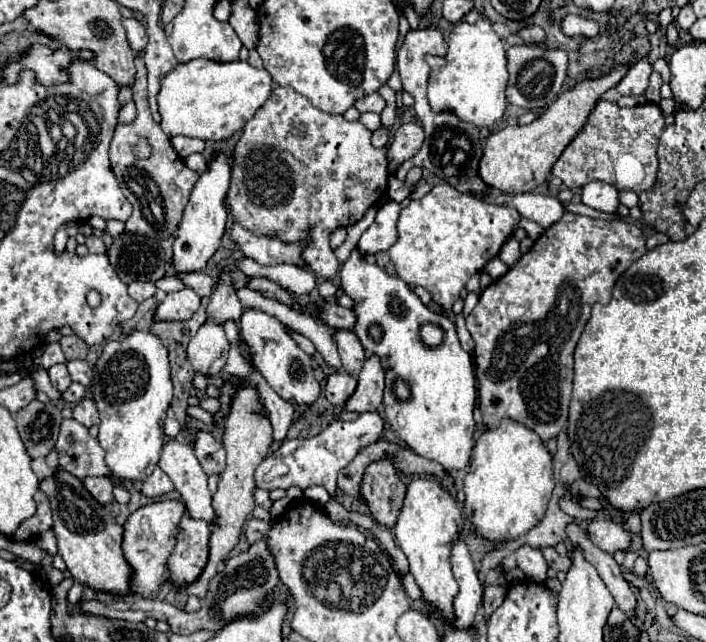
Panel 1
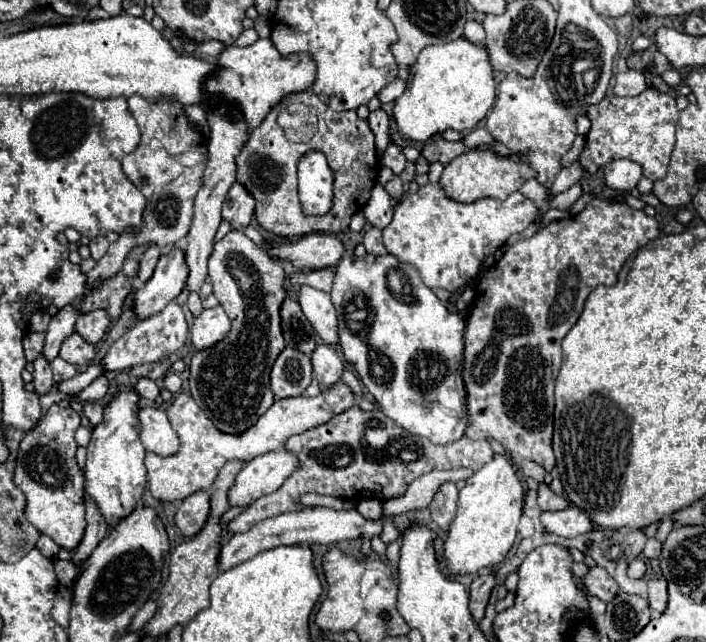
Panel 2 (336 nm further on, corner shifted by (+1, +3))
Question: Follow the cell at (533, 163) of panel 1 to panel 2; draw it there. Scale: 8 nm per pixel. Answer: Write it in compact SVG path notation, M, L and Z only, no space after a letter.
M470 149L446 165L446 169L440 177L440 185L448 197L462 201L462 203L472 203L472 201L484 199L484 197L506 199L506 195L518 191L520 185L532 177L536 177L536 171L528 163L510 161L508 157L498 155L494 149L484 149L484 151Z

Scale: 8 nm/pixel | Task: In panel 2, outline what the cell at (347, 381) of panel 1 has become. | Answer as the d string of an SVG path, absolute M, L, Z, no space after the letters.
M330 345L316 347L316 351L312 353L312 367L314 367L314 379L324 387L338 383L344 369L342 359L338 357L336 349Z

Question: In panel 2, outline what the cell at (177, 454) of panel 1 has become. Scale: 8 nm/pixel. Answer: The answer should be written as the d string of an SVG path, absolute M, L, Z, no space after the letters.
M146 407L140 409L138 413L140 419L140 439L142 445L146 447L146 451L152 451L160 457L168 457L168 455L176 455L180 441L176 431L172 429L166 413L158 407Z

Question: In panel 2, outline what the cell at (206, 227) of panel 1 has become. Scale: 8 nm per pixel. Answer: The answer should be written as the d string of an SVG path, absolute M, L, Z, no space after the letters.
M172 249L170 253L162 255L154 275L146 281L144 289L136 291L134 311L140 319L156 315L162 311L170 301L174 301L186 285L190 271L186 267L186 253L182 249Z

